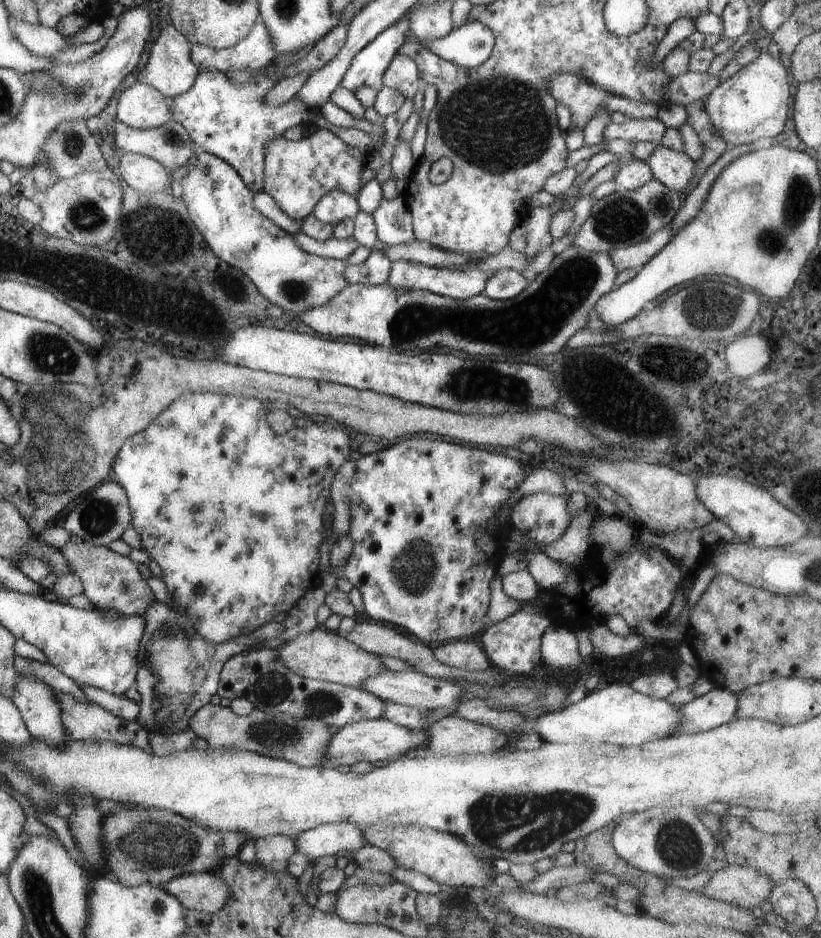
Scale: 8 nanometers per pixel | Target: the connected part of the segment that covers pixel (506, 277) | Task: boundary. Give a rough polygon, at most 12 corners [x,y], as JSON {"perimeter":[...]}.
{"perimeter":[[512,269],[495,272],[481,295],[505,301],[521,293],[527,280]]}

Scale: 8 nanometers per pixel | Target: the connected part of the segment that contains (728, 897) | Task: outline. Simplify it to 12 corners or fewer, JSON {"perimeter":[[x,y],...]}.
{"perimeter":[[753,868],[711,873],[702,895],[750,910],[775,886]]}

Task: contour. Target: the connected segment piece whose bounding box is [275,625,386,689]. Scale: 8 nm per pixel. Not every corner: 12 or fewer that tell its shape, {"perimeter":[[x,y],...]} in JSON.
{"perimeter":[[321,625],[275,648],[297,676],[356,689],[379,656]]}

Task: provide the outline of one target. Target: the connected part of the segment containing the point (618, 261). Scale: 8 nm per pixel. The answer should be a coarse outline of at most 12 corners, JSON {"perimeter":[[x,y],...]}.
{"perimeter":[[665,224],[639,243],[609,251],[619,272],[641,268],[672,238]]}

